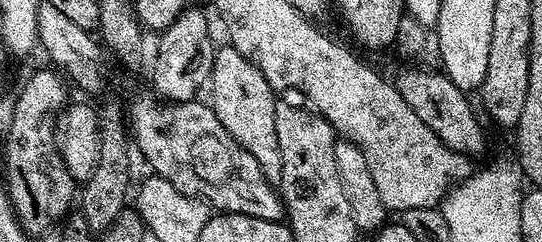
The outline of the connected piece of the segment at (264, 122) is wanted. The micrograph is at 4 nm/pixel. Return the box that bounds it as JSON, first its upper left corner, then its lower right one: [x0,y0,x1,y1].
[211,48,281,183]

